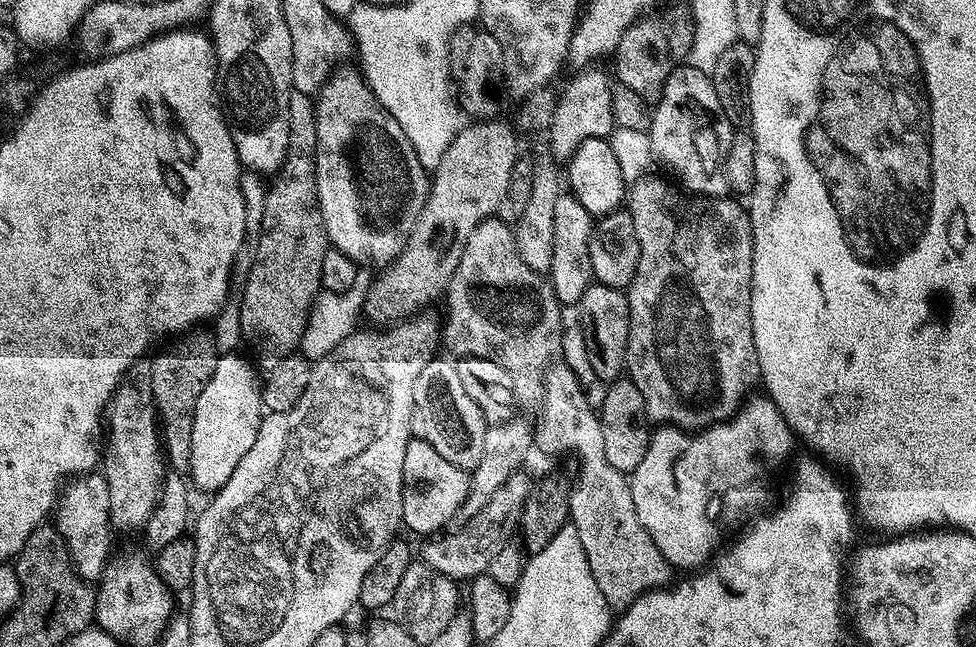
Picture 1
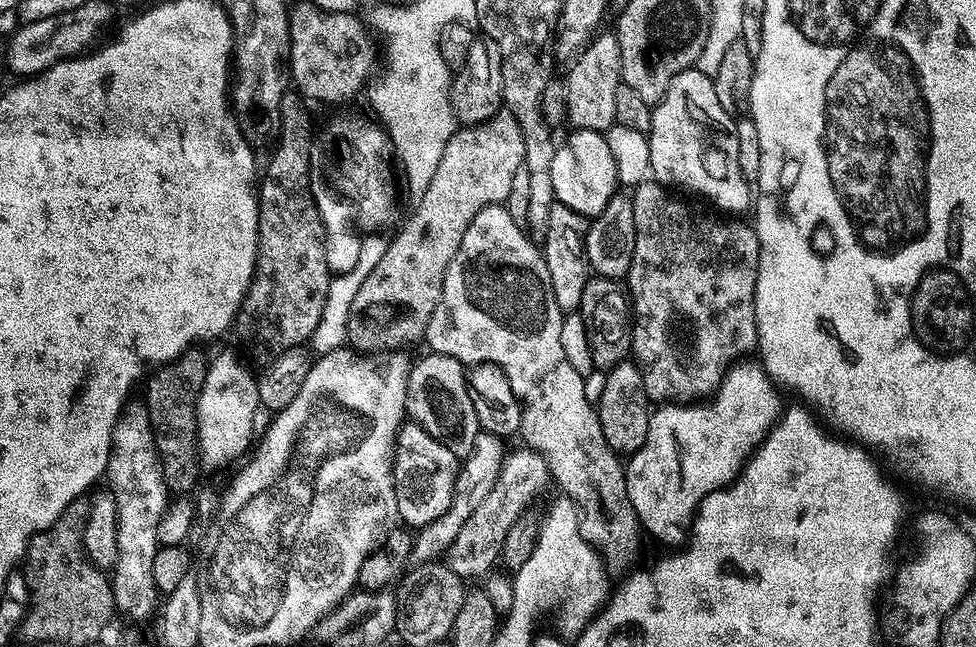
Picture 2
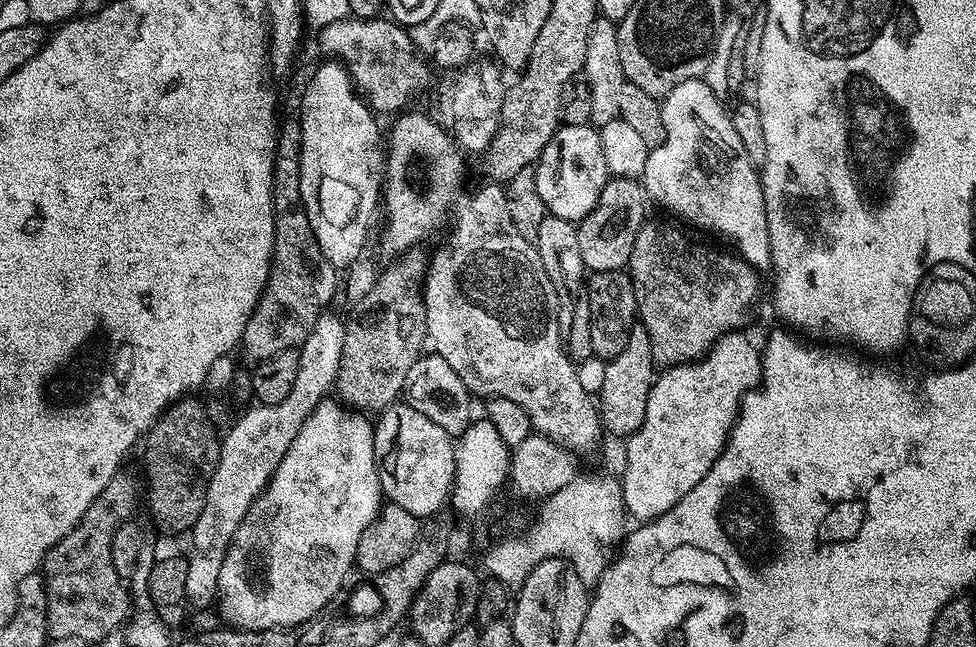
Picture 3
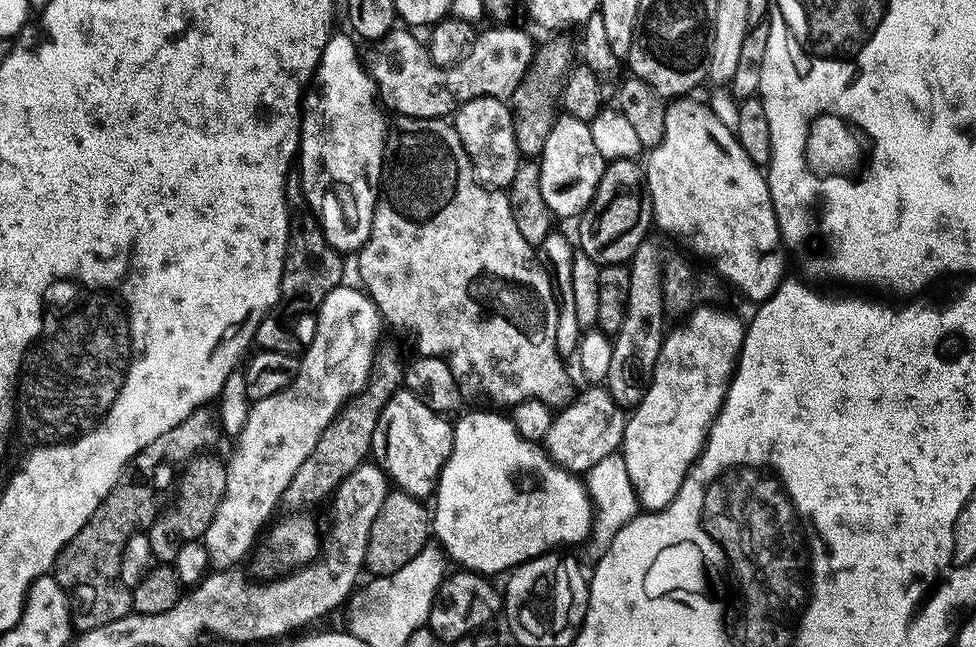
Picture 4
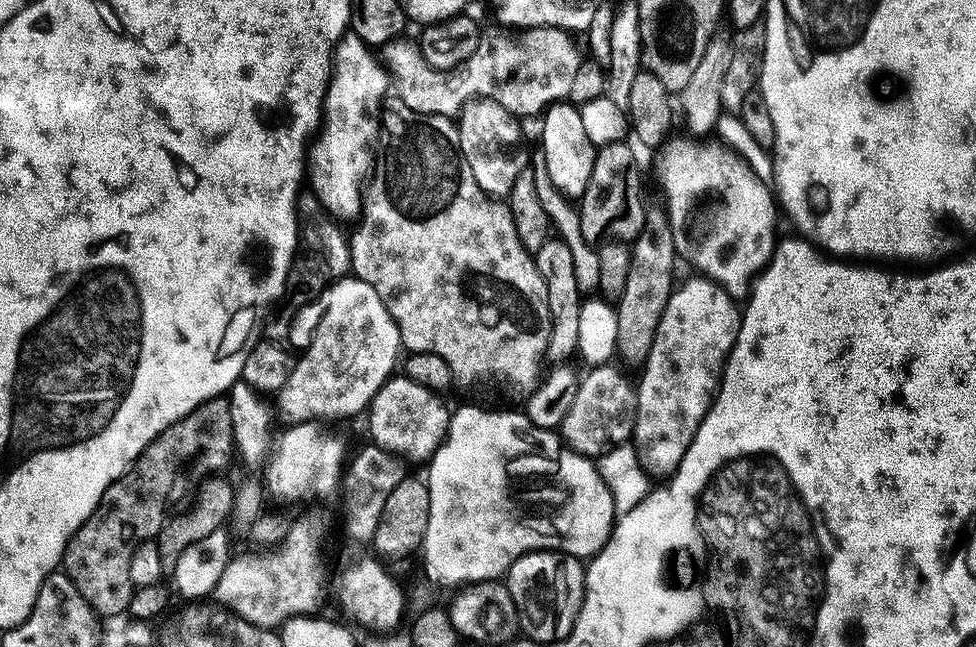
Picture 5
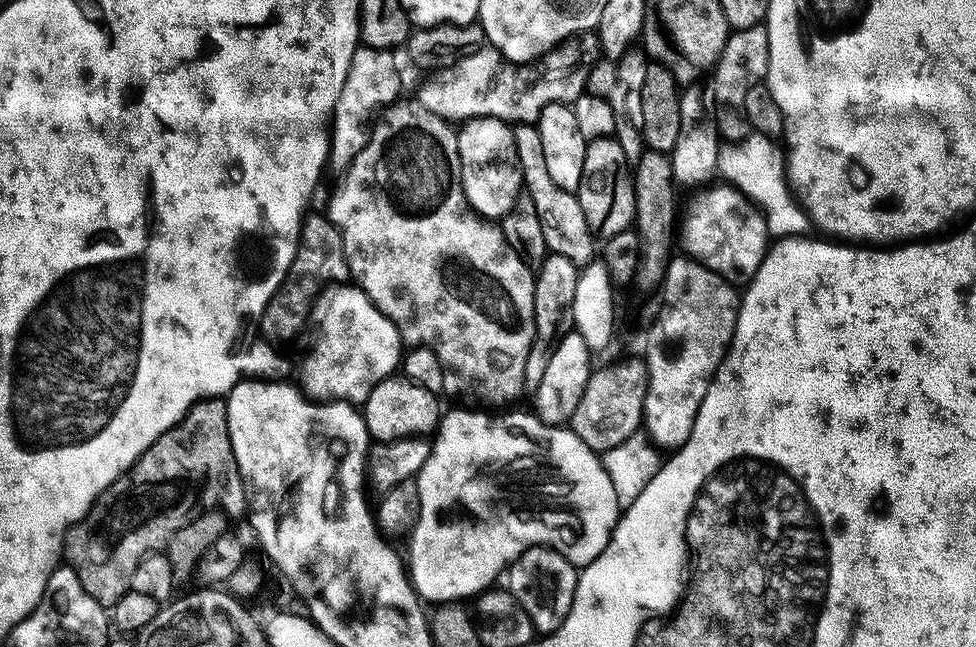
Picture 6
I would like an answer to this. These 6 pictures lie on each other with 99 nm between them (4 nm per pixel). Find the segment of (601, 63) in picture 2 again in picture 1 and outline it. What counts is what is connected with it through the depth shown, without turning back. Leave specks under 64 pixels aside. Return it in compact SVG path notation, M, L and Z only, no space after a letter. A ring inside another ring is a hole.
M589 66L583 70L577 71L575 73L576 77L573 78L572 81L569 82L568 85L559 93L557 102L556 102L556 109L554 110L553 122L549 127L546 129L546 135L548 135L548 144L546 144L547 151L552 153L553 158L558 162L567 162L568 159L572 157L574 154L574 150L578 148L582 144L582 142L586 142L586 138L607 138L612 135L612 129L614 127L614 114L612 113L612 90L614 87L613 81L610 79L608 81L608 76L606 73L600 69L600 66Z

